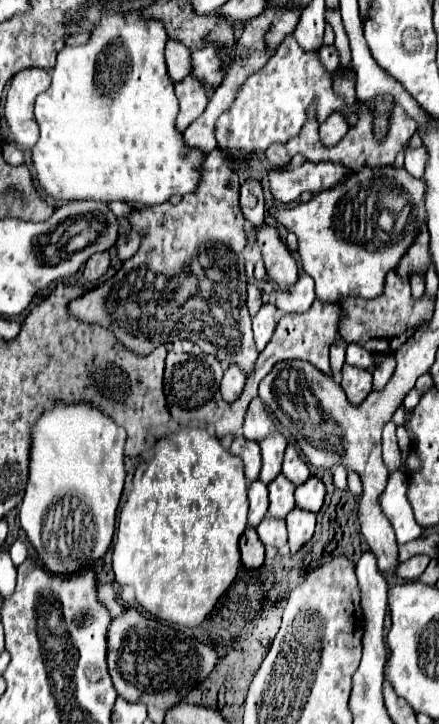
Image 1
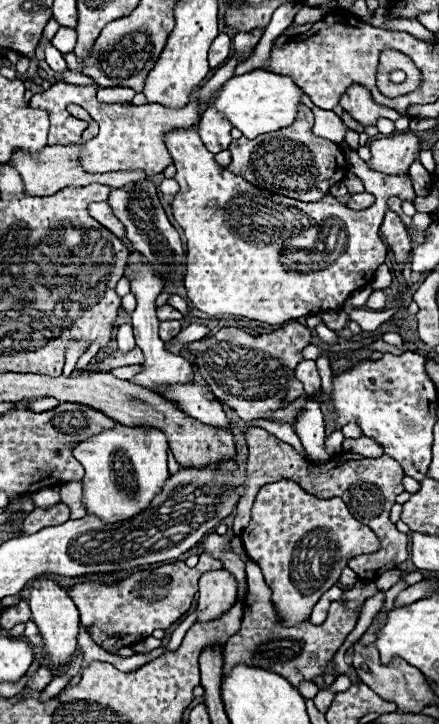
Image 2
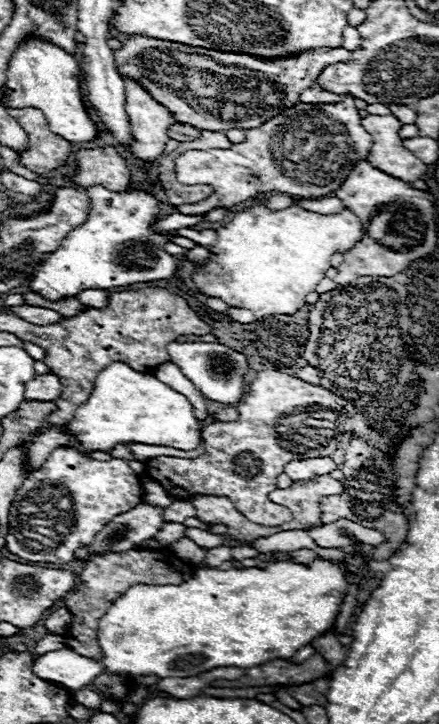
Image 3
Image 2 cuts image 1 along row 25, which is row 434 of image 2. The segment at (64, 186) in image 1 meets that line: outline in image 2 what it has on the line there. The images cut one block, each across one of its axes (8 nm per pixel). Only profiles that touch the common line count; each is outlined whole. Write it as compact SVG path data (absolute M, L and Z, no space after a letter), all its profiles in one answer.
M118 424L112 430L104 430L98 436L80 442L74 448L74 458L86 470L82 478L82 504L88 514L98 516L104 524L130 520L144 512L170 478L166 466L166 436L154 428L128 428Z

